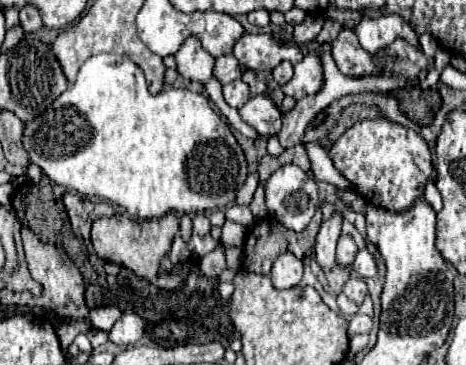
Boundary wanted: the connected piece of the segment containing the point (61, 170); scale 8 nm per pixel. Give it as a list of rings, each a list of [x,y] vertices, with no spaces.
[[[114,53],[90,57],[80,67],[78,79],[40,117],[26,123],[24,147],[30,161],[42,167],[52,183],[74,189],[82,196],[116,203],[134,219],[156,219],[170,211],[184,215],[234,205],[236,193],[248,177],[244,151],[204,95],[176,87],[150,95],[142,69],[124,55]]]

